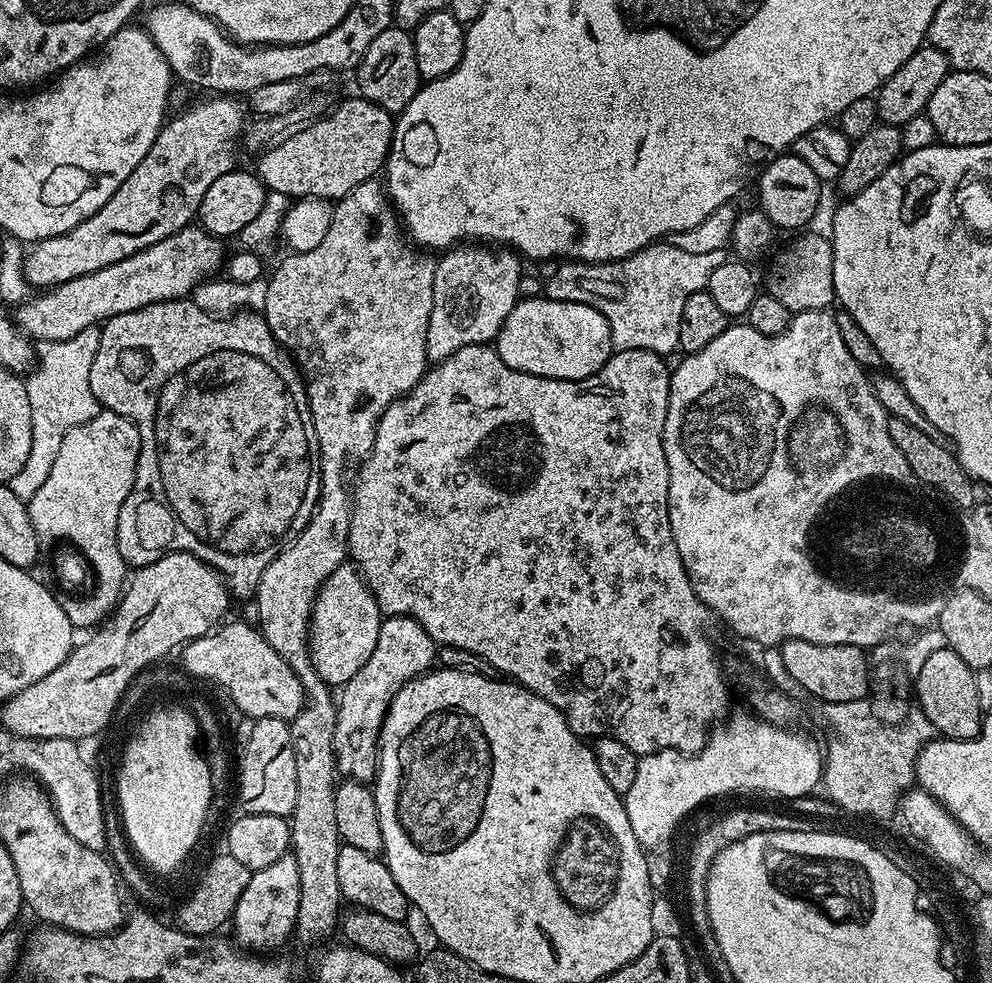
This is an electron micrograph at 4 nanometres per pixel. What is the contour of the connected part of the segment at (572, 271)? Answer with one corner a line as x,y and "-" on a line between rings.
653,242
632,256
611,260
605,264
587,264
584,260
557,263
557,268
549,274
542,292
552,300
584,303
598,310
609,324
608,337
612,339
615,351
650,350
659,356
667,357
668,352
675,353
680,347
680,323
682,310
686,307
686,298
690,298
690,294
695,292
705,291
710,282
710,274
714,274
714,270
718,270
718,266
722,266
722,262
729,258
729,253
722,249
708,254
690,254
689,251
680,250
678,246
669,242

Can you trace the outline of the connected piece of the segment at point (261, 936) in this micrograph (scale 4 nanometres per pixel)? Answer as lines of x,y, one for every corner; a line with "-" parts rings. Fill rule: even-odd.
291,854
278,858
274,866
253,872
250,882
246,882
246,890
242,890
242,898
238,898
238,906
230,921
235,943
252,954
268,954
264,952
282,947
288,936
290,940
296,926
299,893
298,862

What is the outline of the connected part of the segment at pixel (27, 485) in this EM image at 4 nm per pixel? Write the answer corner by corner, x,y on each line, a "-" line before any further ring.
94,327
82,330
82,334
74,334
74,338
45,340
35,349
34,367
24,380
26,398
30,398
30,454
22,470
18,470
7,483
8,488
26,502
34,498
42,482
46,482
54,461
58,459
62,438
66,438
74,426
90,422
90,418
102,410
94,398
94,390
90,390
90,366
94,366
94,354
98,354
99,345
100,328

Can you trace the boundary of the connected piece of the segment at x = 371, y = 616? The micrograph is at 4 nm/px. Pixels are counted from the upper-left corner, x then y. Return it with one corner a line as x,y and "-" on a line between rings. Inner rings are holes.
345,562
326,578
312,607
312,623
308,626
308,654
317,674
329,686
343,686
366,666
374,645
382,613
374,594
364,583
360,569

